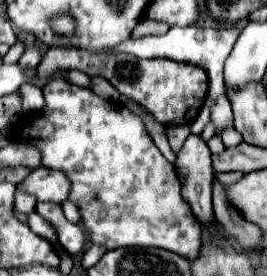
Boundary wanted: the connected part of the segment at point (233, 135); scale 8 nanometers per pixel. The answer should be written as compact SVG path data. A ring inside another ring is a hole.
M228 128L220 133L220 137L226 147L237 146L243 141L243 137L234 128Z

